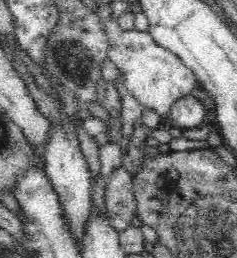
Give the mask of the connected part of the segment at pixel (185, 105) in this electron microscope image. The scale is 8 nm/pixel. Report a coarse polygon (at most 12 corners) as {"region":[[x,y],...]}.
{"region":[[188,95],[171,106],[169,118],[180,129],[204,126],[212,114]]}

